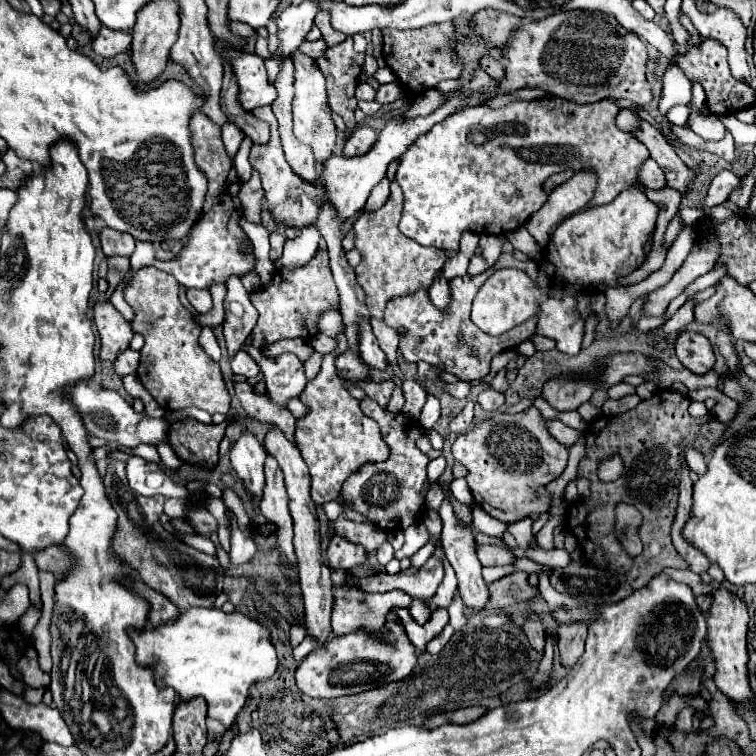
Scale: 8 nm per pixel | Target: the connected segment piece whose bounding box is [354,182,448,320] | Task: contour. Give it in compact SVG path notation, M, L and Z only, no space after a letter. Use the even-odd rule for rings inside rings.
M392 182L390 188L392 194L386 204L374 212L362 212L354 224L356 248L364 256L364 260L356 266L356 274L360 286L366 292L368 310L376 320L384 318L384 308L388 300L396 296L408 296L418 290L428 290L434 282L434 276L442 270L444 262L448 260L448 252L440 252L438 248L424 248L398 230L404 196L398 182Z

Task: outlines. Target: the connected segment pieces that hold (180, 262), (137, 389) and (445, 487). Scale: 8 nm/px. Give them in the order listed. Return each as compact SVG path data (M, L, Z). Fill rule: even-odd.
M194 112L190 120L192 142L196 148L196 164L200 164L202 172L208 176L208 194L202 210L202 218L192 226L188 242L184 242L182 250L172 260L156 260L152 242L136 240L135 250L130 257L130 270L120 282L118 288L110 298L111 304L122 314L124 319L131 323L135 313L124 300L124 288L130 282L132 274L144 266L156 266L168 274L172 274L182 286L186 288L210 288L212 284L224 284L230 276L242 278L244 274L254 270L256 256L250 244L250 238L240 228L240 220L244 218L244 208L238 198L242 180L236 172L232 156L226 152L220 136L220 126L214 124L204 112Z
M128 374L128 376L124 376L124 388L126 388L126 392L130 392L130 396L134 396L134 398L142 398L144 404L148 404L148 402L152 400L152 396L150 396L148 390L142 386L142 382L138 380L136 374Z
M444 482L440 484L442 492L444 492L444 500L440 504L440 516L442 516L442 548L446 552L446 558L448 562L452 564L454 572L456 572L456 578L458 578L458 590L460 590L460 596L464 600L464 604L468 604L470 608L482 608L484 606L484 600L488 600L488 590L486 590L486 582L482 580L480 576L480 570L482 570L482 564L476 556L476 542L474 542L474 530L472 530L472 524L464 524L458 514L454 512L454 506L450 502L450 484Z

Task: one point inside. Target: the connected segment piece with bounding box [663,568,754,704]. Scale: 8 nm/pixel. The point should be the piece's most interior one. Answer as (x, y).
(728, 618)

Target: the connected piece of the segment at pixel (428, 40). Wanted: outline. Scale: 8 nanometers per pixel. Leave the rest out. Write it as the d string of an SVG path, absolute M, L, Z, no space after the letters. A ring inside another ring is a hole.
M432 24L420 30L384 30L384 44L382 54L386 64L396 72L400 78L400 86L414 94L420 94L428 88L434 88L440 80L458 78L462 66L454 54L454 24Z

